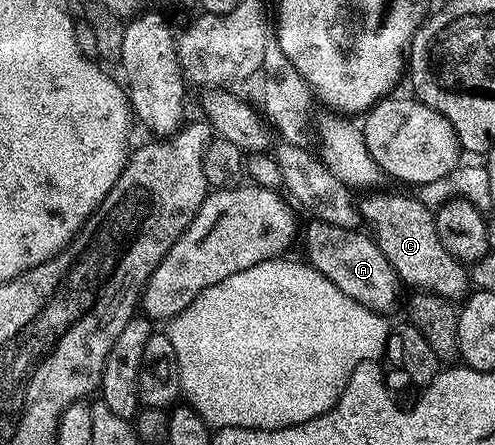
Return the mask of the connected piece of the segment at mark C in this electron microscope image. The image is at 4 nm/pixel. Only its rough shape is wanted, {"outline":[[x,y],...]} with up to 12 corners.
{"outline":[[375,191],[360,218],[400,280],[459,300],[470,271],[419,198]]}

